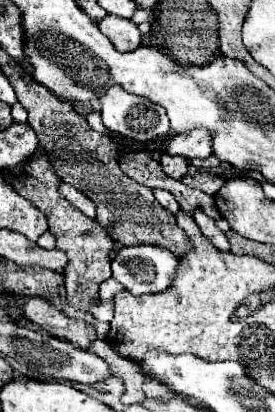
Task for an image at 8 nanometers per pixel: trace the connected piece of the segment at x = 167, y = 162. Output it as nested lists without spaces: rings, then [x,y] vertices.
[[[162,154],[160,164],[162,164],[162,170],[164,170],[170,178],[174,178],[174,180],[182,180],[182,178],[186,176],[186,172],[188,172],[188,160],[186,160],[186,158]]]

